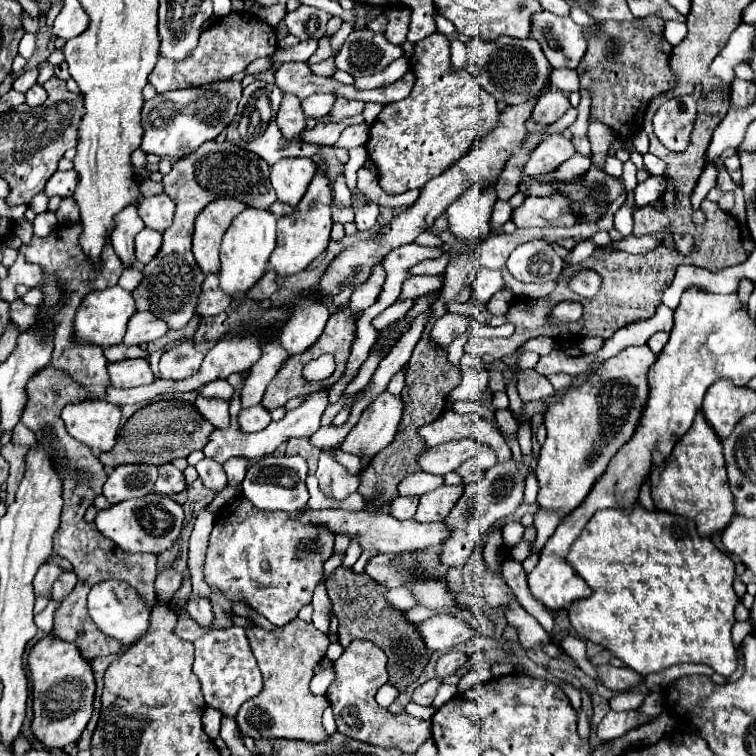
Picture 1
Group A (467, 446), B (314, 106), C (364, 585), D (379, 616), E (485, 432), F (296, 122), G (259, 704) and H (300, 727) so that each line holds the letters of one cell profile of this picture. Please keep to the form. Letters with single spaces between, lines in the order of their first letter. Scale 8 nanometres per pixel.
A
B
C D
E
F
G H

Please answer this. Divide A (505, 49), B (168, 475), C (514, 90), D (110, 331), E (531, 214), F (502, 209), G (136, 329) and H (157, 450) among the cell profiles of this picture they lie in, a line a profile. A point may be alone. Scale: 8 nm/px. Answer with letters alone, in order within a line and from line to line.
A C
B
D
E
F
G
H

